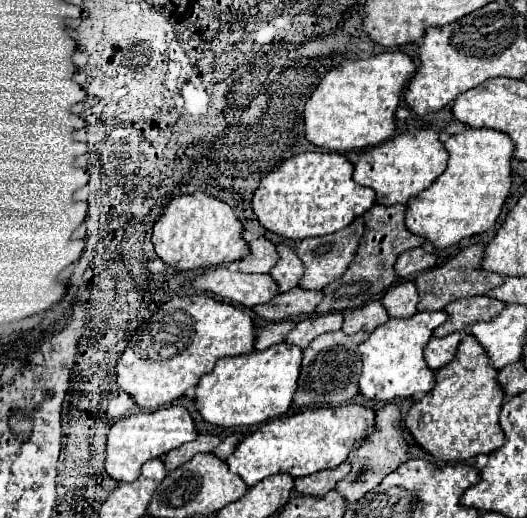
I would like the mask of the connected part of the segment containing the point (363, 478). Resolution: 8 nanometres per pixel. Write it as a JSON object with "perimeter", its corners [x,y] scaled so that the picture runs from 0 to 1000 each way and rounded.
{"perimeter":[[[732,780],[729,788],[721,788],[713,795],[713,834],[706,834],[679,865],[672,865],[660,876],[660,892],[668,900],[664,915],[653,919],[653,927],[645,927],[634,946],[653,958],[657,969],[676,969],[683,965],[694,950],[710,946],[740,911],[748,911],[763,892],[774,888],[770,873],[774,873],[774,853],[767,849],[767,830],[759,826],[759,792],[751,780]]]}

